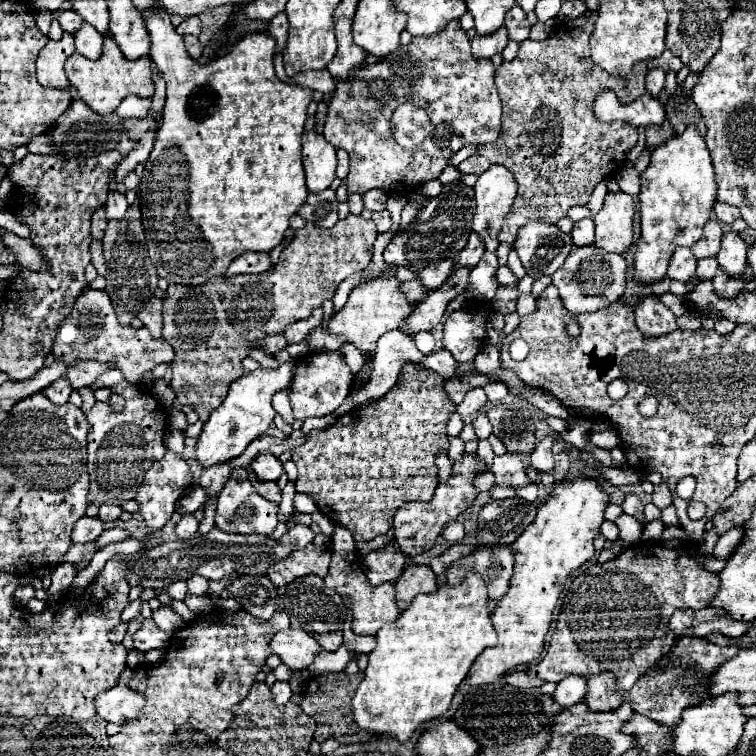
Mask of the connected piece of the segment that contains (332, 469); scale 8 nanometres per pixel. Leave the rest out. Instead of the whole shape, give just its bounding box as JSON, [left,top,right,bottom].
[292,362,456,542]

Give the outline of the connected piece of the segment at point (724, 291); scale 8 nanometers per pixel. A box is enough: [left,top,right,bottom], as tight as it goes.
[712,268,752,298]

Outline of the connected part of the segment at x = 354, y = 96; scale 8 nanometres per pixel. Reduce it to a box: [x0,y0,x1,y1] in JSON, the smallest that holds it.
[324,20,500,194]

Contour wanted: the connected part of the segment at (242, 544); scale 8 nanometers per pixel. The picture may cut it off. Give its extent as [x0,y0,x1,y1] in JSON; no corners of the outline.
[128,526,314,590]

